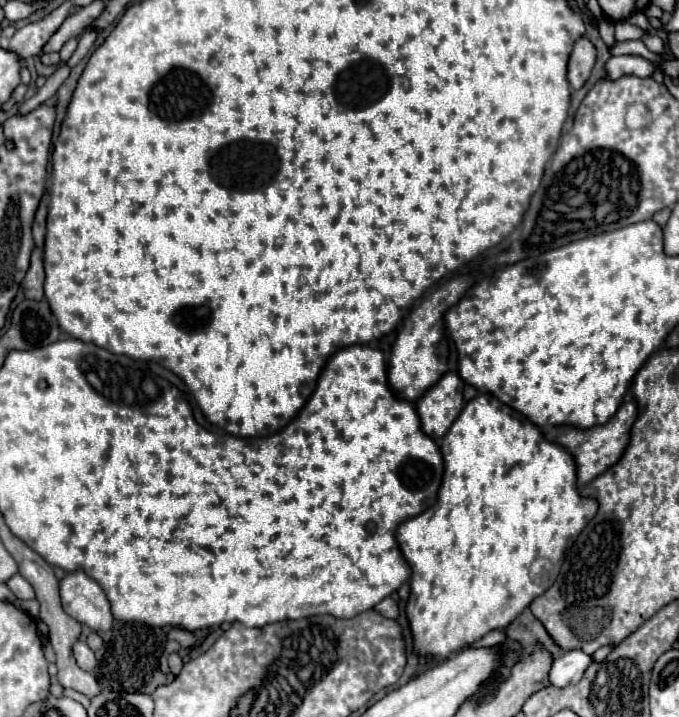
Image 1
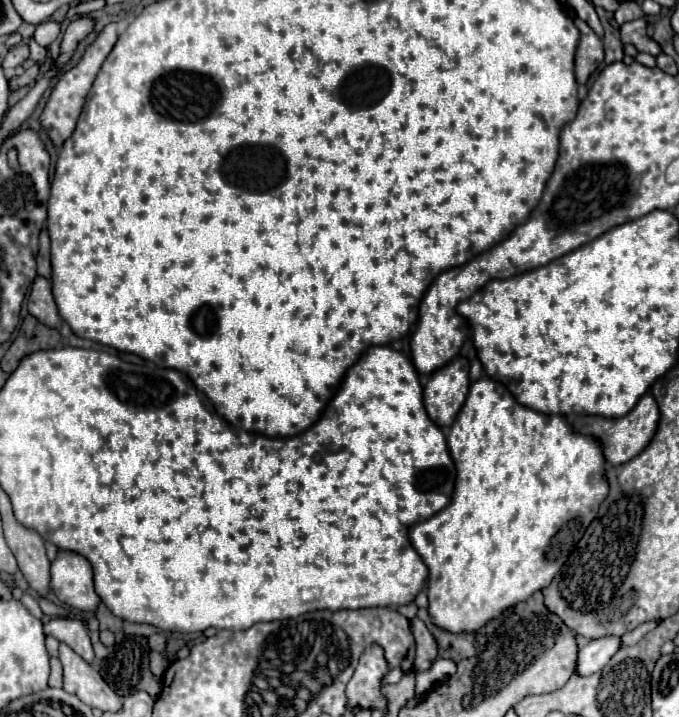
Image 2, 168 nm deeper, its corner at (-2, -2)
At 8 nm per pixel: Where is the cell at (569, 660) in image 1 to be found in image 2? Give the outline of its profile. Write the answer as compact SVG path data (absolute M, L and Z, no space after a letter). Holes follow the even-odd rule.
M604 636L596 638L584 648L580 648L580 658L578 658L578 674L594 674L596 670L602 670L610 658L620 650L622 640L618 636Z

